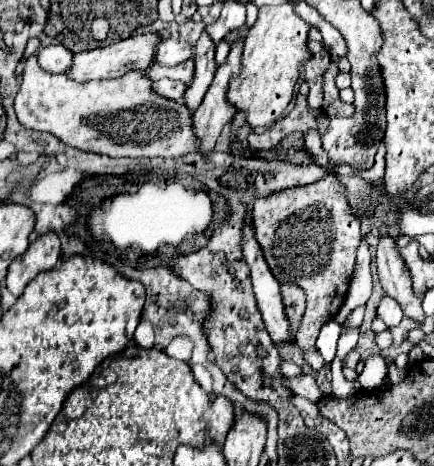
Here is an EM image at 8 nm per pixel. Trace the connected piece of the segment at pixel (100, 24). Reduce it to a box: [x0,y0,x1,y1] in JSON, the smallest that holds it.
[91,17,109,41]

